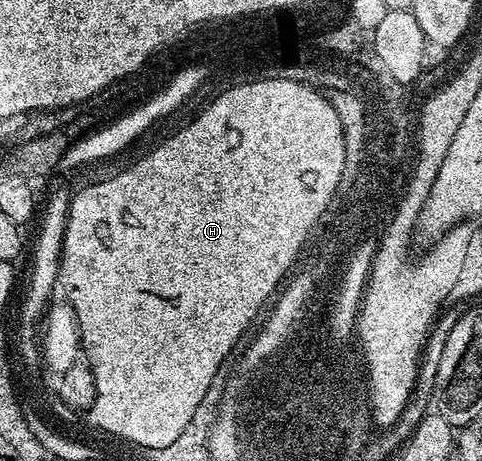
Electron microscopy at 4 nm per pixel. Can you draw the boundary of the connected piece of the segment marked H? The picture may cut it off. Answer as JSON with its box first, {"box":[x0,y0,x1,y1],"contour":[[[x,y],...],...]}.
{"box":[62,79,342,444],"contour":[[[288,79],[238,85],[211,99],[210,105],[191,124],[172,133],[163,144],[156,145],[131,168],[118,170],[118,180],[104,182],[102,188],[90,188],[86,196],[79,195],[77,202],[69,206],[62,246],[66,261],[64,290],[70,291],[72,297],[78,336],[88,346],[89,354],[94,356],[96,390],[100,395],[97,417],[102,425],[115,428],[121,436],[134,436],[141,444],[167,444],[168,438],[174,435],[187,435],[186,427],[193,422],[198,407],[205,402],[218,371],[223,371],[235,346],[251,331],[250,323],[259,319],[258,311],[271,303],[280,285],[299,263],[303,254],[298,251],[298,244],[302,244],[306,228],[314,224],[314,216],[322,212],[322,204],[330,200],[330,192],[334,192],[334,184],[338,184],[338,172],[342,172],[342,132],[338,132],[338,120],[334,120],[327,97],[317,87],[309,84],[309,88],[298,80]]]}

